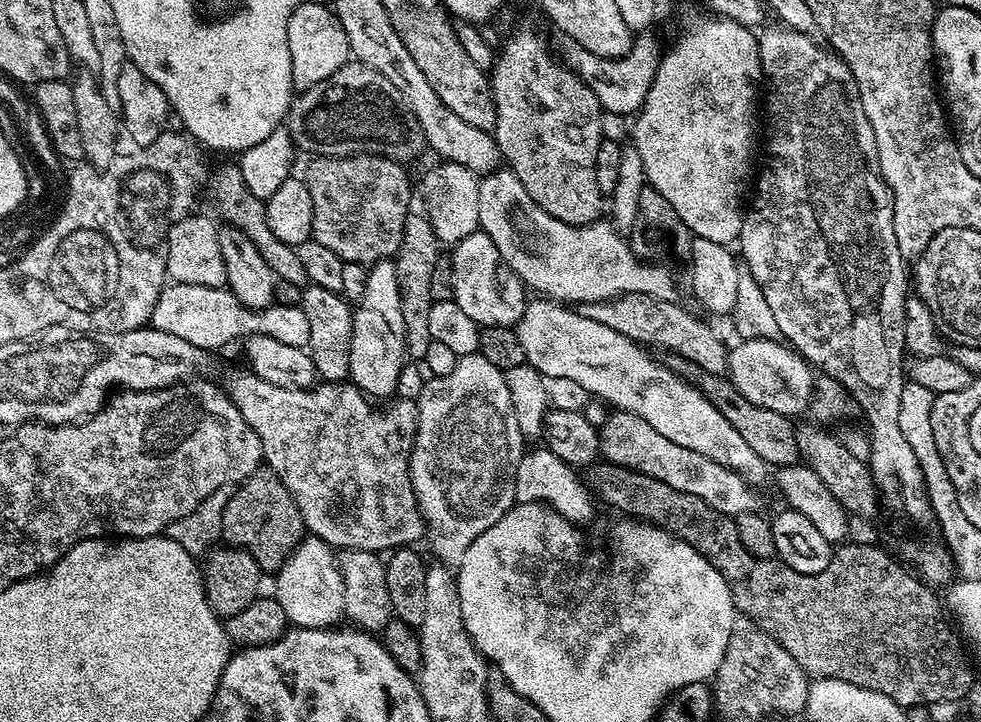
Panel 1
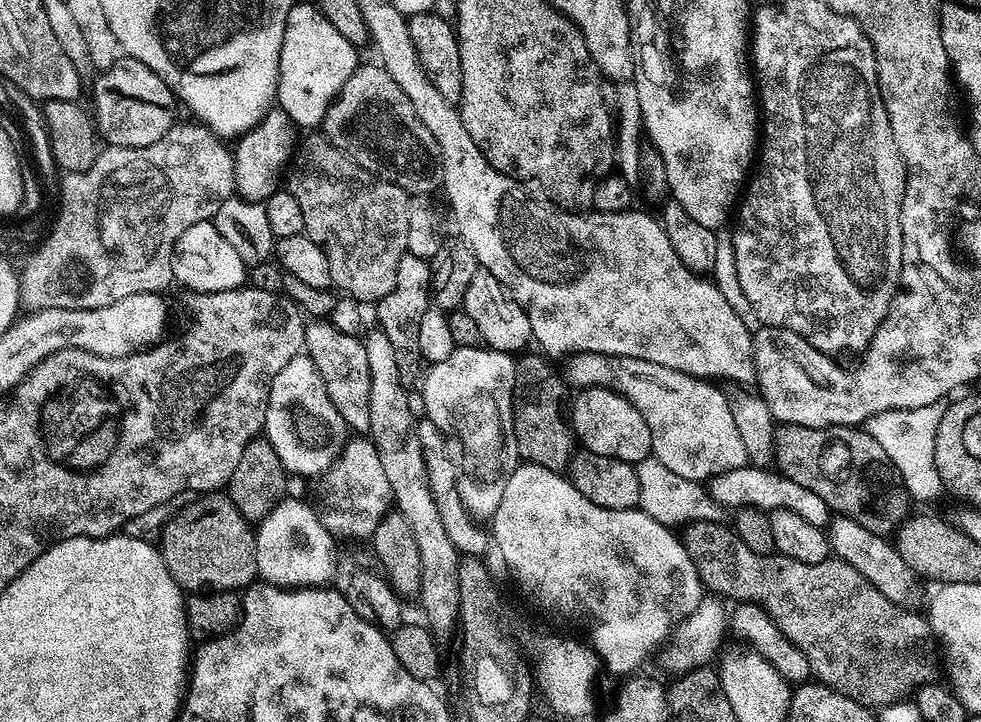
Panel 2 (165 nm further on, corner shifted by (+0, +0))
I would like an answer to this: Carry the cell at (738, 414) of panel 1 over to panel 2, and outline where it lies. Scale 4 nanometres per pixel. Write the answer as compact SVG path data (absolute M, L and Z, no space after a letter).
M780 424L775 429L773 440L776 447L774 464L780 475L798 482L798 486L806 486L806 490L812 491L813 494L818 494L818 498L822 498L822 502L826 502L826 506L833 513L848 516L854 522L866 526L866 530L870 530L874 535L883 537L899 529L905 517L909 515L910 497L907 489L901 483L896 469L892 467L886 451L863 427L839 424L833 428L811 428Z

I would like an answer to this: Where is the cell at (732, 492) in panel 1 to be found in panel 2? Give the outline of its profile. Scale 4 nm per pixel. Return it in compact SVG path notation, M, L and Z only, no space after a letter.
M745 466L738 470L726 470L707 481L706 489L714 503L724 510L763 508L765 512L770 513L775 508L785 508L794 510L794 514L806 518L806 522L811 522L822 529L827 529L830 519L830 509L826 506L826 502L822 502L822 498L818 498L818 494L813 494L812 491L806 490L806 486L798 486L798 482L781 476L779 471L768 468Z

